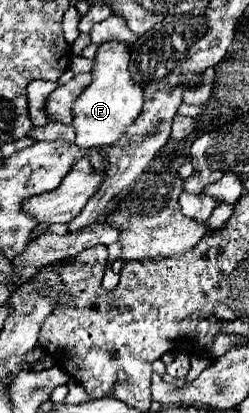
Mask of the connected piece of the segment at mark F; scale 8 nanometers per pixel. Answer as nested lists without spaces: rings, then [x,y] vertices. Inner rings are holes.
[[[104,42],[98,46],[92,82],[72,104],[72,128],[76,132],[78,148],[100,148],[114,144],[126,126],[130,126],[142,112],[142,86],[136,84],[128,74],[130,46],[126,42]]]

